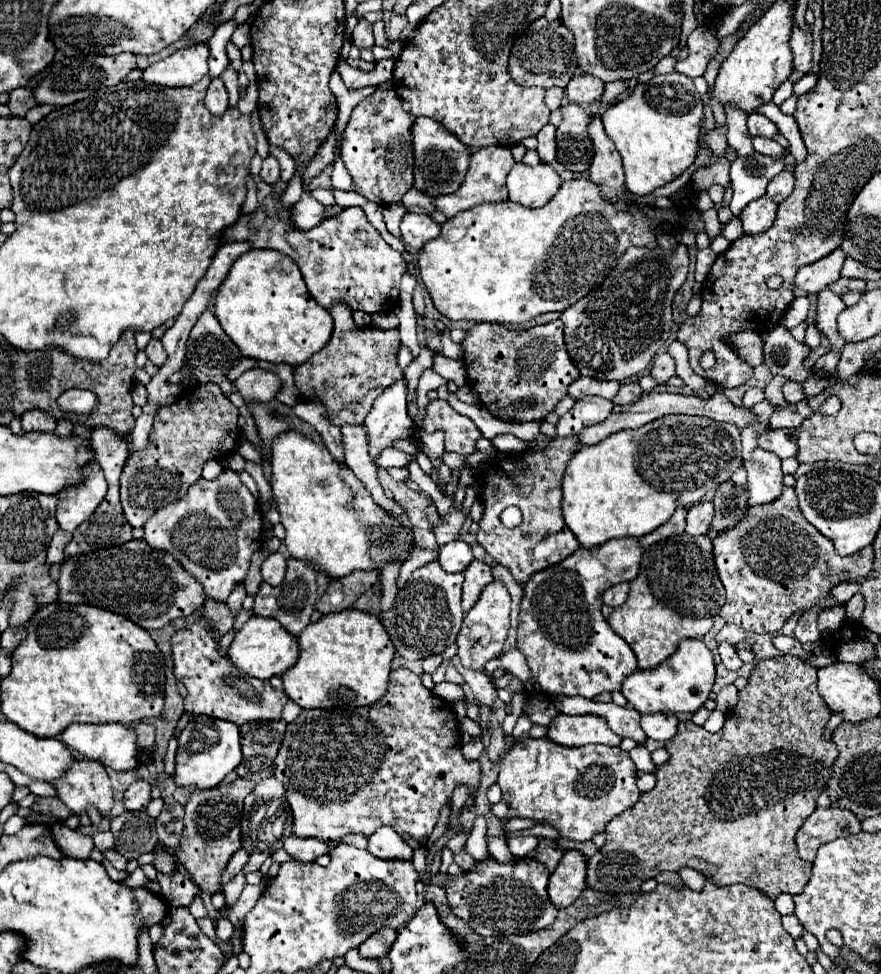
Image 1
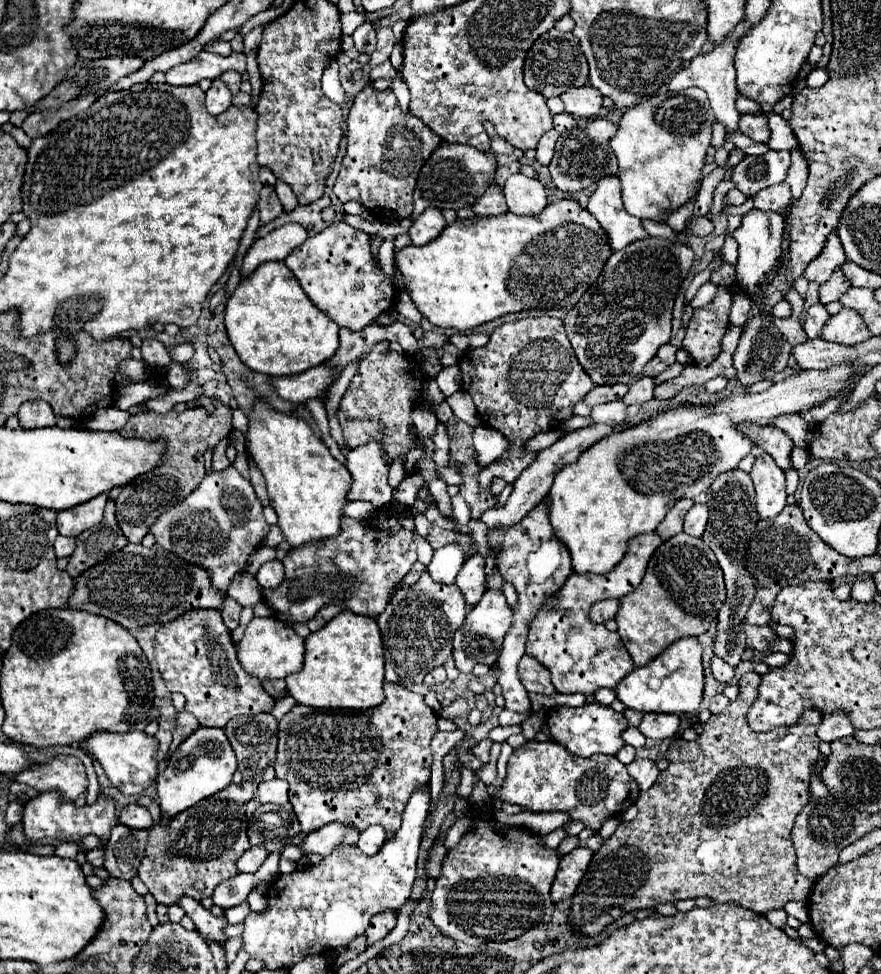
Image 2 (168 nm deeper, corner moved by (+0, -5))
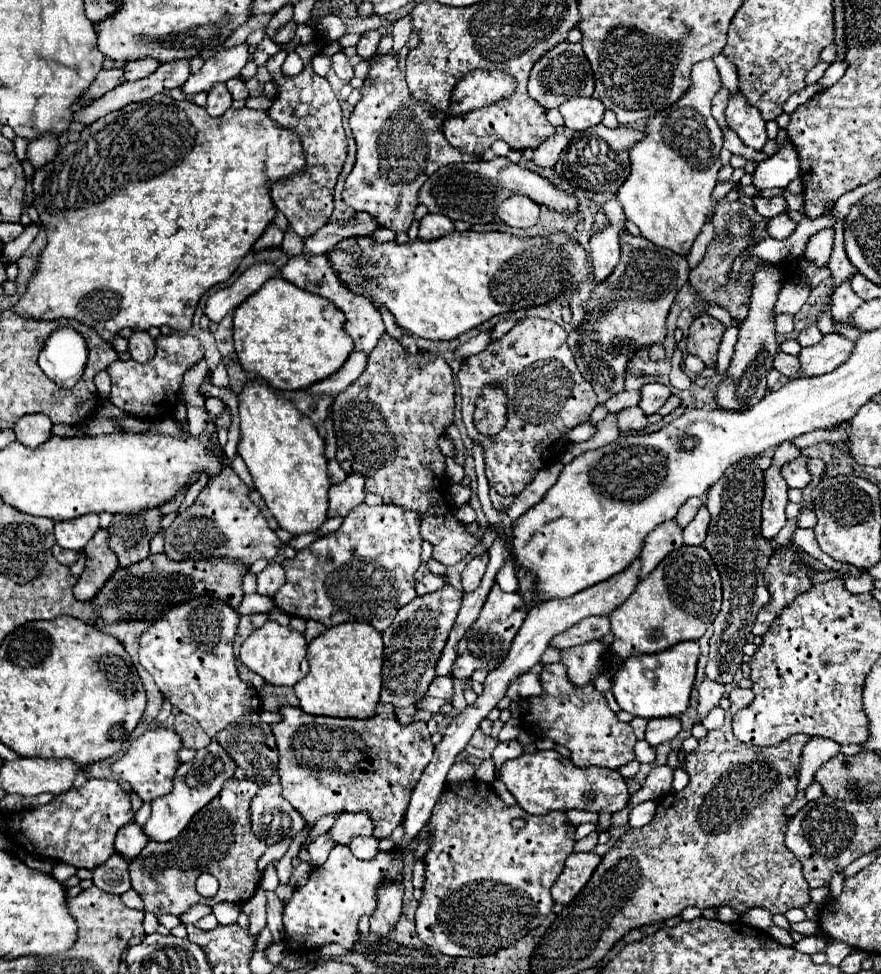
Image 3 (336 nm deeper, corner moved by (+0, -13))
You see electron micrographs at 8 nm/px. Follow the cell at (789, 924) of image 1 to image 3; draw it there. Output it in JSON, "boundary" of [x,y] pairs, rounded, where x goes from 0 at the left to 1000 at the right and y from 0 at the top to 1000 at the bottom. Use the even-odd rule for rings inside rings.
{"boundary":[[[851,932],[851,936],[847,936],[847,943],[842,943],[842,947],[851,949],[854,953],[872,955],[876,951],[876,938],[869,936],[867,932]]]}

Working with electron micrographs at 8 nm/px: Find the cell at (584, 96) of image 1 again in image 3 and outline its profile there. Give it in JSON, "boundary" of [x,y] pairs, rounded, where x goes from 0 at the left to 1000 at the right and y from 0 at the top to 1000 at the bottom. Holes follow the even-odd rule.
{"boundary":[[[647,101],[636,111],[640,129],[647,133],[667,133],[683,125],[686,107],[677,101]]]}

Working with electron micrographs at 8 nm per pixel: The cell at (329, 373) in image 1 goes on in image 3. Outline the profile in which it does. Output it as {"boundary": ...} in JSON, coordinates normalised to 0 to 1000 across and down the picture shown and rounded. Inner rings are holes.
{"boundary":[[[434,343],[427,357],[420,361],[420,372],[418,372],[415,380],[411,382],[411,386],[402,394],[397,394],[390,402],[386,402],[381,407],[381,411],[377,415],[377,431],[379,431],[379,446],[381,446],[381,472],[388,478],[388,483],[393,487],[406,485],[406,487],[415,489],[415,505],[429,507],[434,511],[443,511],[447,517],[456,520],[459,524],[470,524],[472,528],[477,528],[477,532],[479,532],[477,548],[479,548],[479,554],[490,559],[490,573],[493,575],[497,575],[504,581],[515,581],[536,567],[536,563],[545,556],[545,552],[536,550],[533,544],[522,534],[518,534],[518,530],[515,530],[515,524],[513,524],[513,520],[509,515],[509,509],[506,509],[506,505],[509,505],[509,493],[506,493],[506,485],[504,485],[506,468],[497,460],[497,450],[504,448],[506,439],[515,435],[515,386],[513,386],[513,380],[511,380],[511,376],[504,368],[499,368],[495,363],[488,363],[488,361],[484,361],[481,366],[479,363],[463,363],[452,349],[447,349],[443,343]]]}

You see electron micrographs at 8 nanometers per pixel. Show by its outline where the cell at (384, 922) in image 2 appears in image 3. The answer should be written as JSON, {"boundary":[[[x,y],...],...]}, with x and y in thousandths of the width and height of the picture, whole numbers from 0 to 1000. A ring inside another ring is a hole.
{"boundary":[[[434,908],[429,912],[429,932],[420,940],[420,955],[429,961],[438,961],[454,943],[459,910],[456,908]]]}

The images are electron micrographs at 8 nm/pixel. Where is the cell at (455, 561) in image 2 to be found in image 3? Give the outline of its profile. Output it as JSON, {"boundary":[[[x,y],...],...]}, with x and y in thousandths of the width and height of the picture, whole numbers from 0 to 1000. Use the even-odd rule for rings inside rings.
{"boundary":[[[484,589],[477,598],[472,598],[472,610],[481,612],[486,608],[495,608],[497,604],[502,604],[506,600],[506,595],[502,591],[493,591],[493,589]]]}

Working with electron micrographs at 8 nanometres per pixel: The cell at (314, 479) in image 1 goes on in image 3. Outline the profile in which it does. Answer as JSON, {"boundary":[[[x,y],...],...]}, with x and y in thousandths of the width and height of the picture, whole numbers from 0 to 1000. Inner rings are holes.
{"boundary":[[[284,392],[270,405],[270,423],[272,423],[272,452],[270,466],[279,474],[291,503],[297,507],[304,524],[316,534],[318,542],[327,544],[334,550],[359,546],[365,536],[372,532],[372,472],[368,470],[368,452],[361,448],[356,435],[345,427],[329,411],[318,409],[304,398],[304,394]]]}

